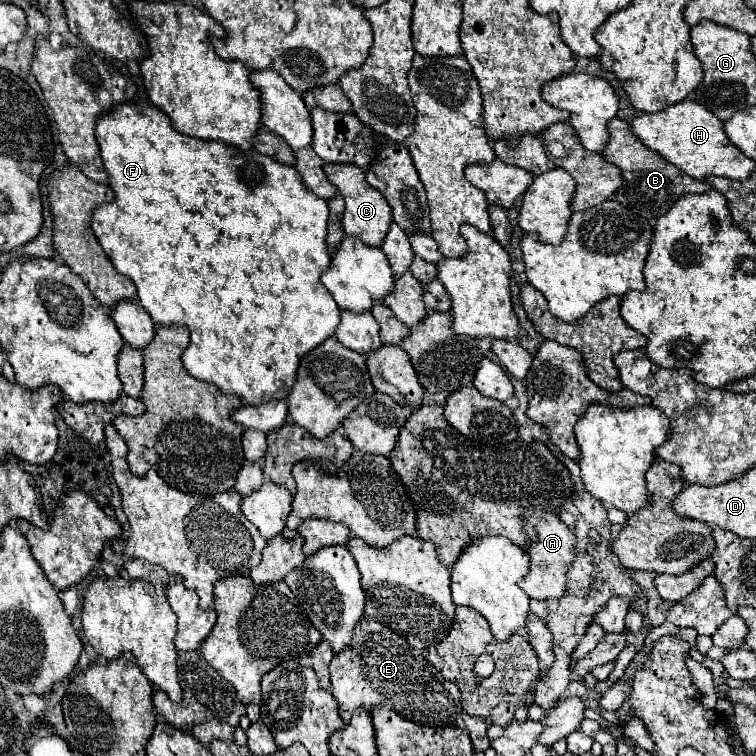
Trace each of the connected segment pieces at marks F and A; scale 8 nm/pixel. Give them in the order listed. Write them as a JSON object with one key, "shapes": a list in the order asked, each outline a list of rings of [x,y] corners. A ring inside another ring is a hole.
{"shapes":[[[[121,104],[115,106],[111,112],[103,114],[97,120],[95,130],[103,164],[109,172],[109,186],[115,192],[113,206],[101,206],[93,212],[93,232],[103,246],[105,254],[111,258],[117,272],[131,278],[137,286],[137,296],[143,308],[149,312],[155,324],[159,326],[173,326],[181,324],[187,326],[191,332],[191,344],[185,348],[181,360],[185,370],[211,386],[215,386],[221,394],[235,394],[249,406],[259,406],[269,400],[285,400],[285,392],[293,388],[293,376],[297,376],[297,364],[301,364],[301,356],[311,352],[317,344],[323,344],[329,336],[335,334],[337,324],[341,322],[341,310],[335,304],[329,290],[321,284],[321,274],[331,264],[331,254],[327,250],[327,218],[329,208],[327,200],[315,196],[305,182],[301,180],[299,172],[293,166],[275,162],[269,156],[259,154],[257,150],[237,152],[235,148],[223,142],[209,142],[201,138],[191,138],[177,132],[171,126],[171,120],[165,112],[155,106],[139,108],[139,104]]],[[[527,510],[527,512],[523,512],[523,518],[525,518],[525,526],[523,526],[525,532],[529,532],[529,526],[533,526],[533,532],[529,532],[531,546],[527,548],[527,554],[531,558],[531,570],[521,580],[521,588],[535,600],[547,600],[547,598],[559,600],[567,592],[565,574],[569,570],[569,564],[573,564],[573,560],[575,560],[577,538],[553,512]]]]}

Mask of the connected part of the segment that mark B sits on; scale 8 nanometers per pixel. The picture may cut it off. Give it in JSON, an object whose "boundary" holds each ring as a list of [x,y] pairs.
{"boundary":[[[613,118],[609,122],[609,134],[611,134],[611,140],[607,148],[603,150],[603,156],[607,162],[613,162],[615,166],[619,166],[625,178],[625,184],[615,192],[615,200],[631,208],[633,212],[645,218],[657,218],[657,216],[663,216],[683,194],[703,194],[713,188],[709,182],[695,180],[689,174],[681,172],[675,164],[669,164],[659,152],[645,148],[645,144],[641,144],[641,140],[633,136],[631,124],[627,120]]]}

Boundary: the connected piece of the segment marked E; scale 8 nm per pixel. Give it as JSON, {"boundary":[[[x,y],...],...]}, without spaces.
{"boundary":[[[365,616],[355,626],[351,644],[331,660],[329,670],[331,692],[339,704],[339,716],[345,724],[349,724],[349,718],[357,708],[373,712],[377,706],[387,706],[405,720],[431,728],[455,726],[455,720],[463,714],[459,688],[445,680],[441,672],[425,660],[421,650],[411,648],[387,626]]]}

